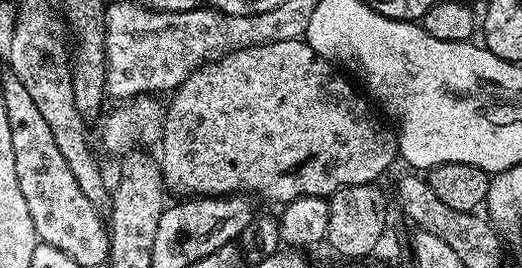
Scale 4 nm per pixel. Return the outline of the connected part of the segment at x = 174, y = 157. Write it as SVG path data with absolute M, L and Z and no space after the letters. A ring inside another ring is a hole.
M303 38L277 40L260 46L246 46L240 50L233 50L216 57L214 60L204 62L199 69L194 70L173 91L173 95L170 97L172 98L171 106L169 102L165 110L165 123L161 139L161 147L163 146L161 165L164 183L171 190L172 188L175 189L179 196L214 196L217 194L242 193L248 196L256 196L255 194L260 194L261 197L268 198L271 202L279 202L278 204L286 204L295 198L304 198L305 196L327 198L346 186L378 183L380 181L379 177L394 162L397 162L399 144L396 131L390 125L387 127L371 111L372 103L362 93L359 95L342 76L344 77L332 63L322 58L317 52L313 52L313 48Z

